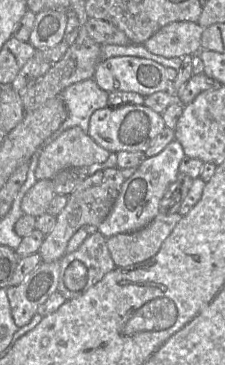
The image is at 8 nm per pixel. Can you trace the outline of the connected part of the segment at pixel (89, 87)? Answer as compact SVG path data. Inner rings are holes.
M93 79L80 81L65 88L59 96L66 106L68 116L57 133L78 127L88 134L90 116L95 110L108 106L108 94Z

